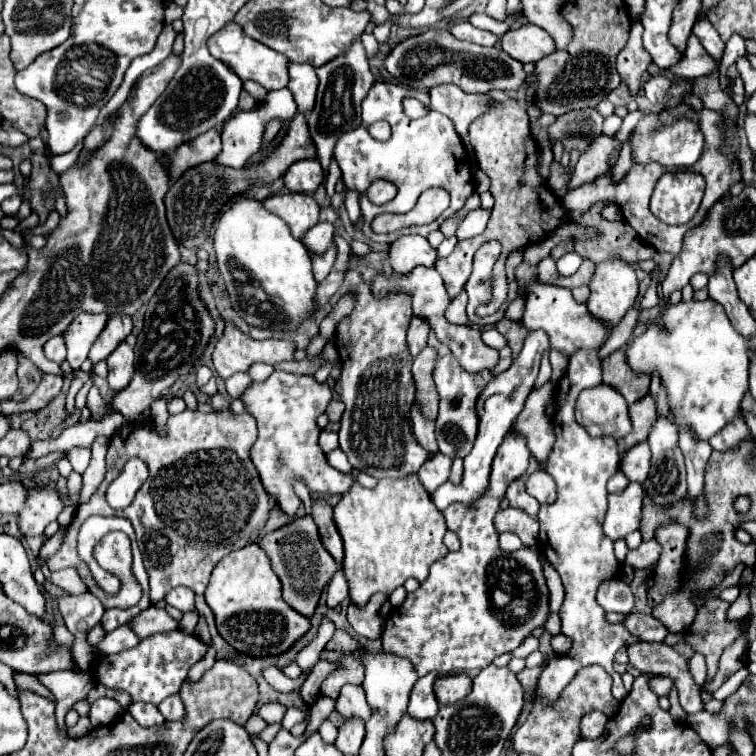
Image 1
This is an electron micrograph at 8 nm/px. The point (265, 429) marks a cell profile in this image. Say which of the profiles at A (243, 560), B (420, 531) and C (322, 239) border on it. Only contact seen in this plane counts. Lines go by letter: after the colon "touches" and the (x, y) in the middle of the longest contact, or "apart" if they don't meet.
A: apart
B: touches (349, 488)
C: apart

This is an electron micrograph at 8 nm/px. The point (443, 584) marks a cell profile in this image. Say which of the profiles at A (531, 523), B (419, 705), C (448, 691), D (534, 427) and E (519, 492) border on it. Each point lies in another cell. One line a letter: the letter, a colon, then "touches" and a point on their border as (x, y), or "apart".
A: touches (494, 523)
B: touches (430, 671)
C: touches (453, 673)
D: touches (524, 440)
E: touches (511, 482)

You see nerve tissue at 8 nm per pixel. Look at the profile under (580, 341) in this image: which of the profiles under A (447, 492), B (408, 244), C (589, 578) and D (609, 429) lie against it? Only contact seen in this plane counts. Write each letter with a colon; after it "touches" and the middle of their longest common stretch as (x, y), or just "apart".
A: touches (546, 332)
B: apart
C: touches (583, 348)
D: apart

